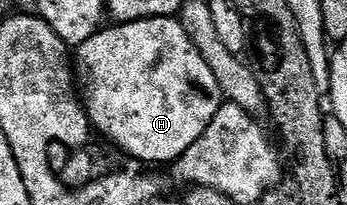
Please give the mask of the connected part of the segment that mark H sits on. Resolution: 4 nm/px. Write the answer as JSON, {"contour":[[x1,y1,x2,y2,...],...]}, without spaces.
{"contour":[[153,16,147,20,137,20,127,24,115,23,110,27,114,28,103,27,95,32,92,38,88,38,76,48,76,84,79,89,86,88,86,96,84,92,86,115,89,116,91,125,97,131,99,128,116,147,123,148,132,159,143,160,146,164,167,163,166,165,169,165,171,162,179,160,188,150,188,146,192,146,192,142,196,142,196,138,200,138,200,134,204,134,204,130,208,130,212,118,216,118,216,114,221,110,224,97,216,82,216,74,212,74,212,70,208,66,208,62,204,62,200,50,196,50,192,38,184,30,181,19,169,16]]}

